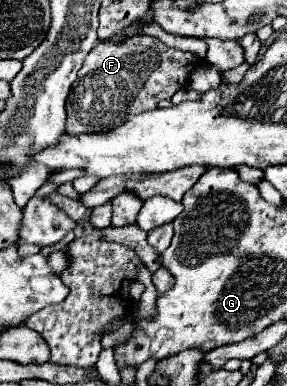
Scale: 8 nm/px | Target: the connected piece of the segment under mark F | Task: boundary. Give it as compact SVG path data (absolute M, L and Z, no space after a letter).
M133 36L123 44L97 42L87 54L79 76L67 98L67 134L93 134L109 132L139 112L157 108L157 102L171 98L187 84L187 76L201 60L189 52L167 48L153 36Z

